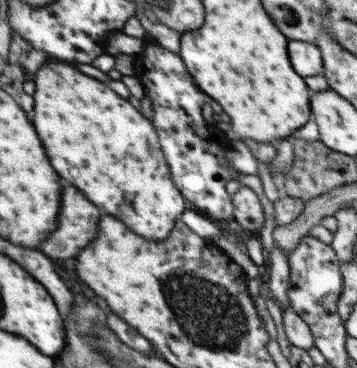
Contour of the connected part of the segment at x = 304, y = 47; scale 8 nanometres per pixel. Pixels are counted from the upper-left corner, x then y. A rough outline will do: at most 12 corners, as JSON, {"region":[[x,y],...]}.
{"region":[[289,41],[289,59],[301,77],[324,73],[315,43]]}

